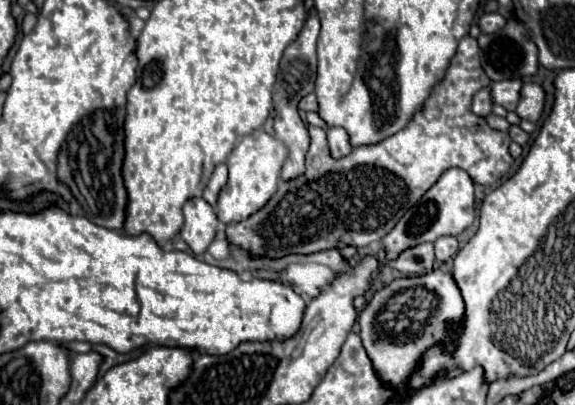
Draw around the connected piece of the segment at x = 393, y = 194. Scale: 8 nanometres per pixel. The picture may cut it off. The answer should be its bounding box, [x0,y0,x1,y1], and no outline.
[225,35,513,259]

